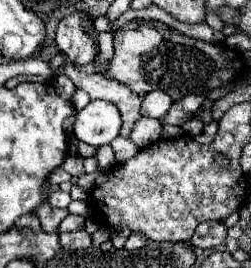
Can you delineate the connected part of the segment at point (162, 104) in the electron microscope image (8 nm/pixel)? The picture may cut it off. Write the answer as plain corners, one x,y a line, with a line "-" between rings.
153,90
151,94
147,94
143,98
141,114
149,116
149,118
163,118
171,104
173,104
173,100
169,94
163,94
163,90

